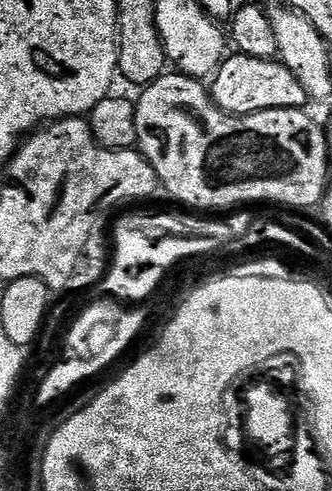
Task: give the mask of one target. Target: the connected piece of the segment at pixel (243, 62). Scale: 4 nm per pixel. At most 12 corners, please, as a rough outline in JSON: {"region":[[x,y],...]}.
{"region":[[234,52],[208,89],[225,114],[300,110],[306,83]]}

